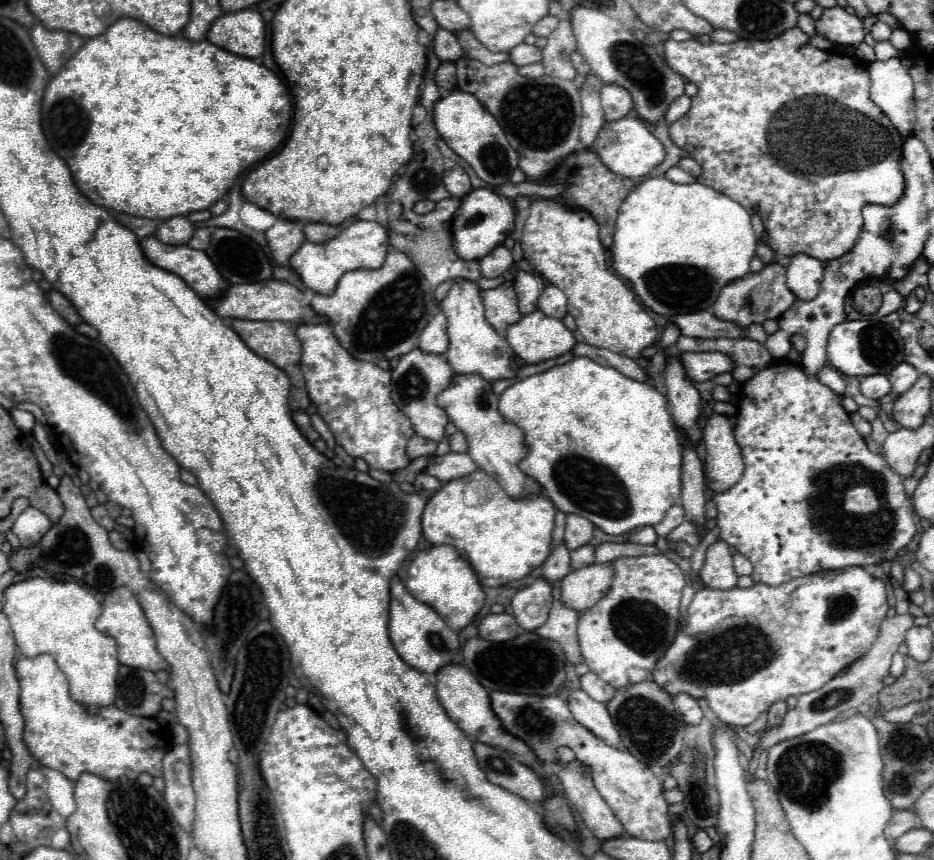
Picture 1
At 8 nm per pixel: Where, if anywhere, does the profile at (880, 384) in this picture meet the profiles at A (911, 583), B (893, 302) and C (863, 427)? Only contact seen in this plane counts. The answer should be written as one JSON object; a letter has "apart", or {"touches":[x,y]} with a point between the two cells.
{"A":"apart","B":"apart","C":"apart"}

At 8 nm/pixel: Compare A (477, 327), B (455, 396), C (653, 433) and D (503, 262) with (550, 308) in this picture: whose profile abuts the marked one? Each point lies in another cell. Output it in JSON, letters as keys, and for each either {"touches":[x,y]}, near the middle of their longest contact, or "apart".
{"A":"apart","B":"apart","C":"apart","D":"apart"}

